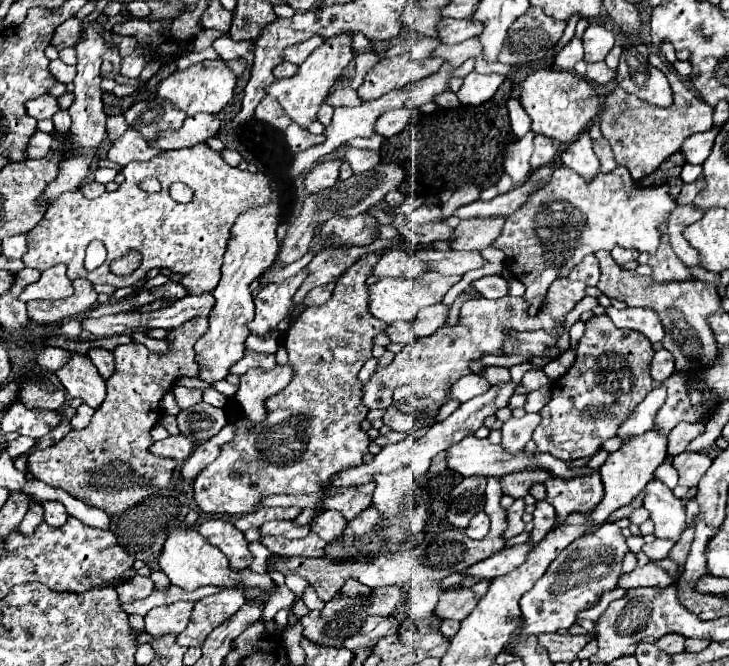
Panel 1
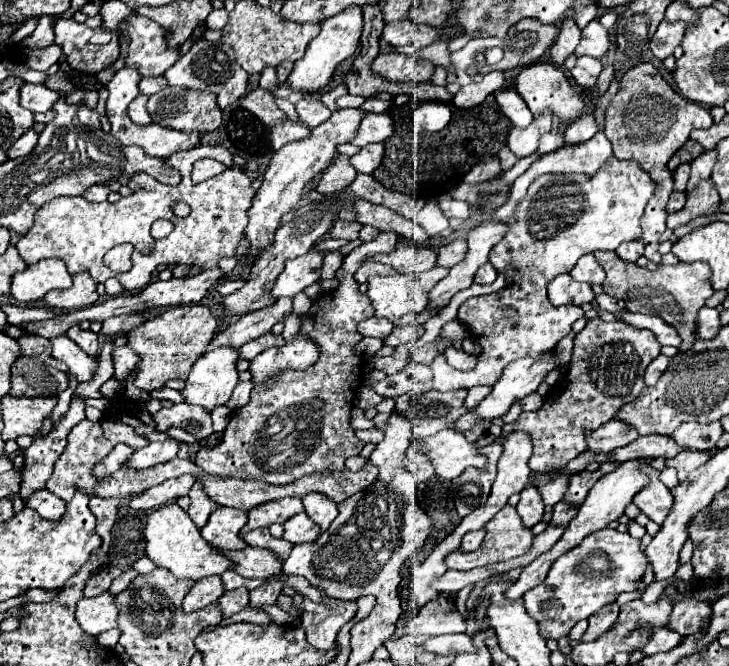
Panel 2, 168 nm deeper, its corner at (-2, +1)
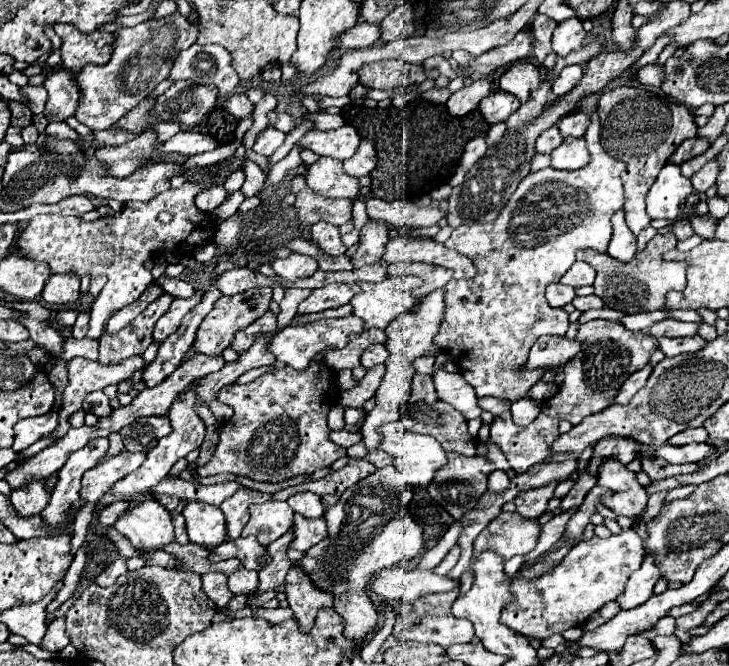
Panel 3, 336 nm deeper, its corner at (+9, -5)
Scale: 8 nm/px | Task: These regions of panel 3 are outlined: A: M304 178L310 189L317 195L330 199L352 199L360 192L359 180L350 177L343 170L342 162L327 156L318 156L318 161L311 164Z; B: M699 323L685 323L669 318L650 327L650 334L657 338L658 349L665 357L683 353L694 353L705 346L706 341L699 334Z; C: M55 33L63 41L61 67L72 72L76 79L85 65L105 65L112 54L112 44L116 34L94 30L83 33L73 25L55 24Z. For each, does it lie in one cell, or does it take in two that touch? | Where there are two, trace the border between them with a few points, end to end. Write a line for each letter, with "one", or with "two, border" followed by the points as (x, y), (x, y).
A: one
B: two, border (698, 334), (675, 337), (655, 336)
C: one

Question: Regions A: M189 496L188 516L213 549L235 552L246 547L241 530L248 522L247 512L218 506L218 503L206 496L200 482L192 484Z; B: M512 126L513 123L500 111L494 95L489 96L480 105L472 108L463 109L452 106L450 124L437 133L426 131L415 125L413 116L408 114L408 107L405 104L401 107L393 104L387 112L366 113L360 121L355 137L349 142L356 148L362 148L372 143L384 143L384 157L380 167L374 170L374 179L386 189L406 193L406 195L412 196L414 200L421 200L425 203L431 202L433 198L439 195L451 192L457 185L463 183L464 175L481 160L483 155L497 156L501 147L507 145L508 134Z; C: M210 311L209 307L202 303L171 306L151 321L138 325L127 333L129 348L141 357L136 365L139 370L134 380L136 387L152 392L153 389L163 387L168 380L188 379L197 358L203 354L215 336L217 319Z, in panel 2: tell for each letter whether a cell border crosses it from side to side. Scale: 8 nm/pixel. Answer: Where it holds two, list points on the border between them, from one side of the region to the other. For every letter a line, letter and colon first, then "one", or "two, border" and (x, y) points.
A: two, border (218, 506), (209, 515), (201, 530)
B: two, border (386, 112), (392, 117), (393, 132), (382, 142)
C: one

